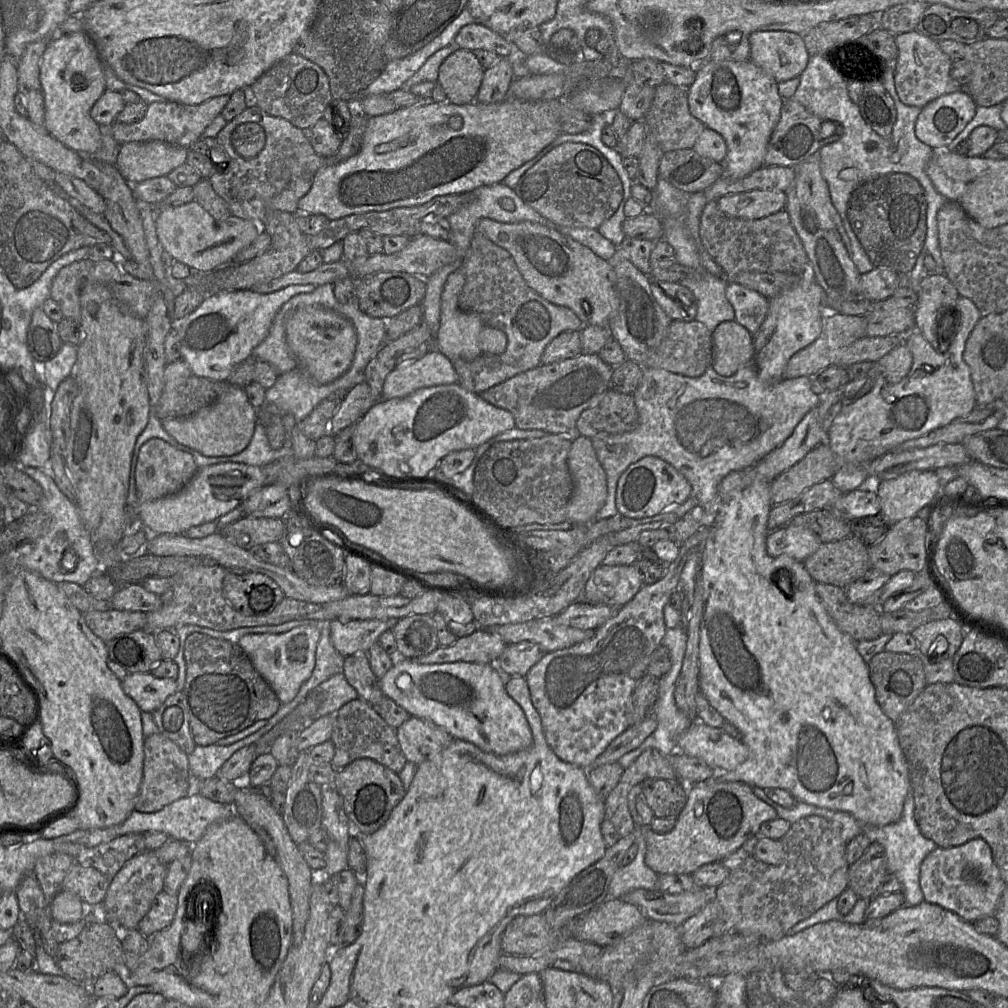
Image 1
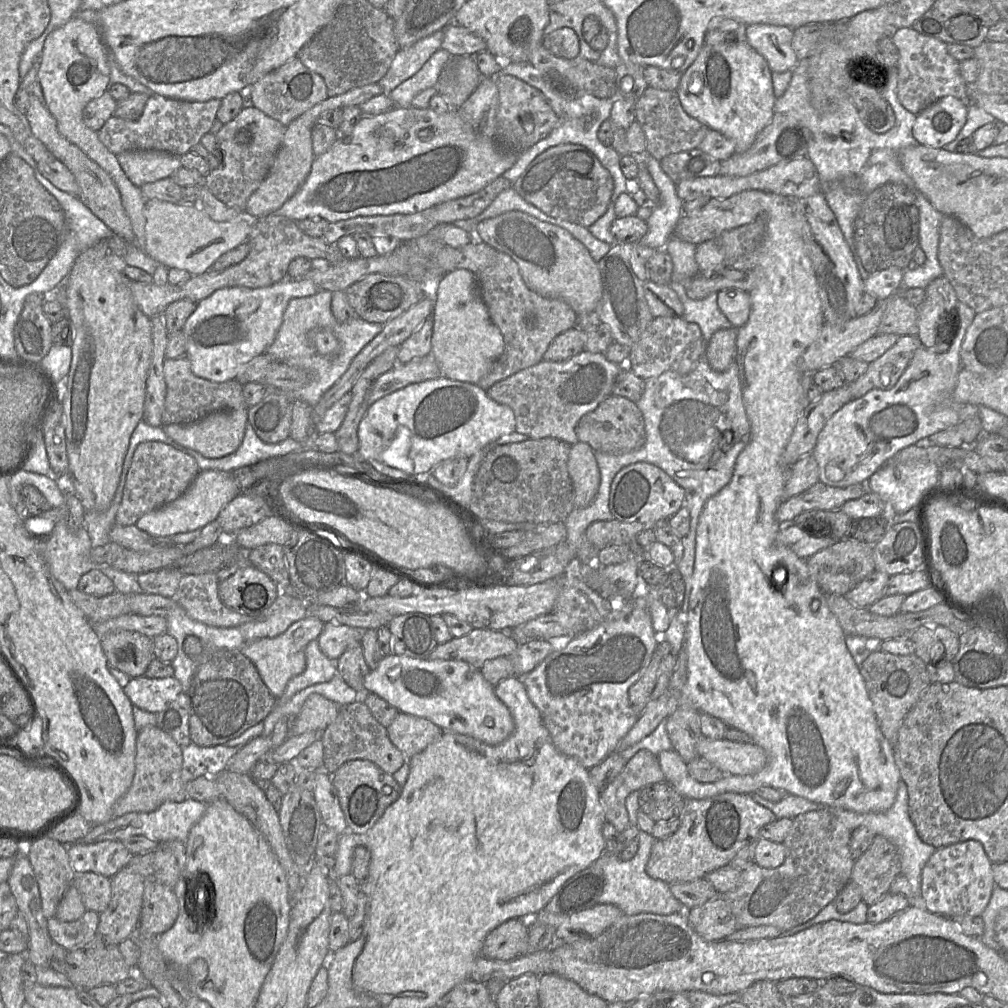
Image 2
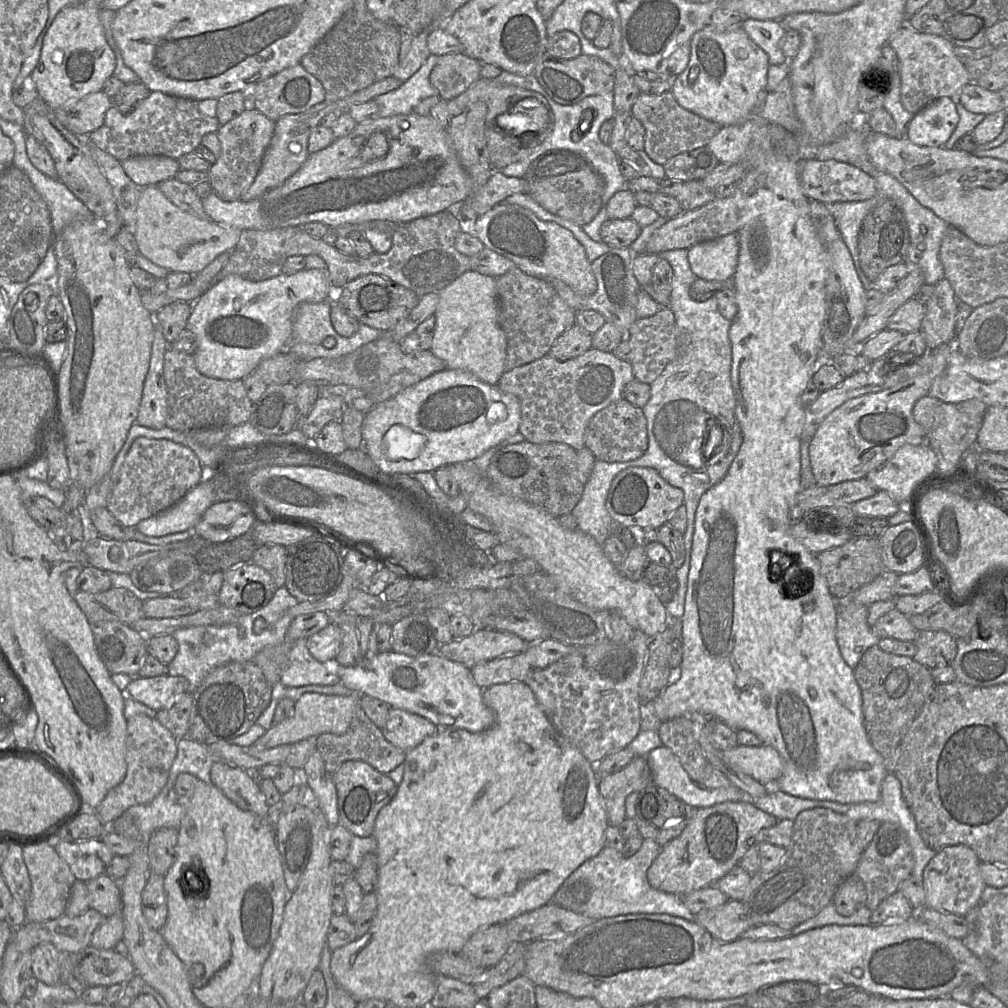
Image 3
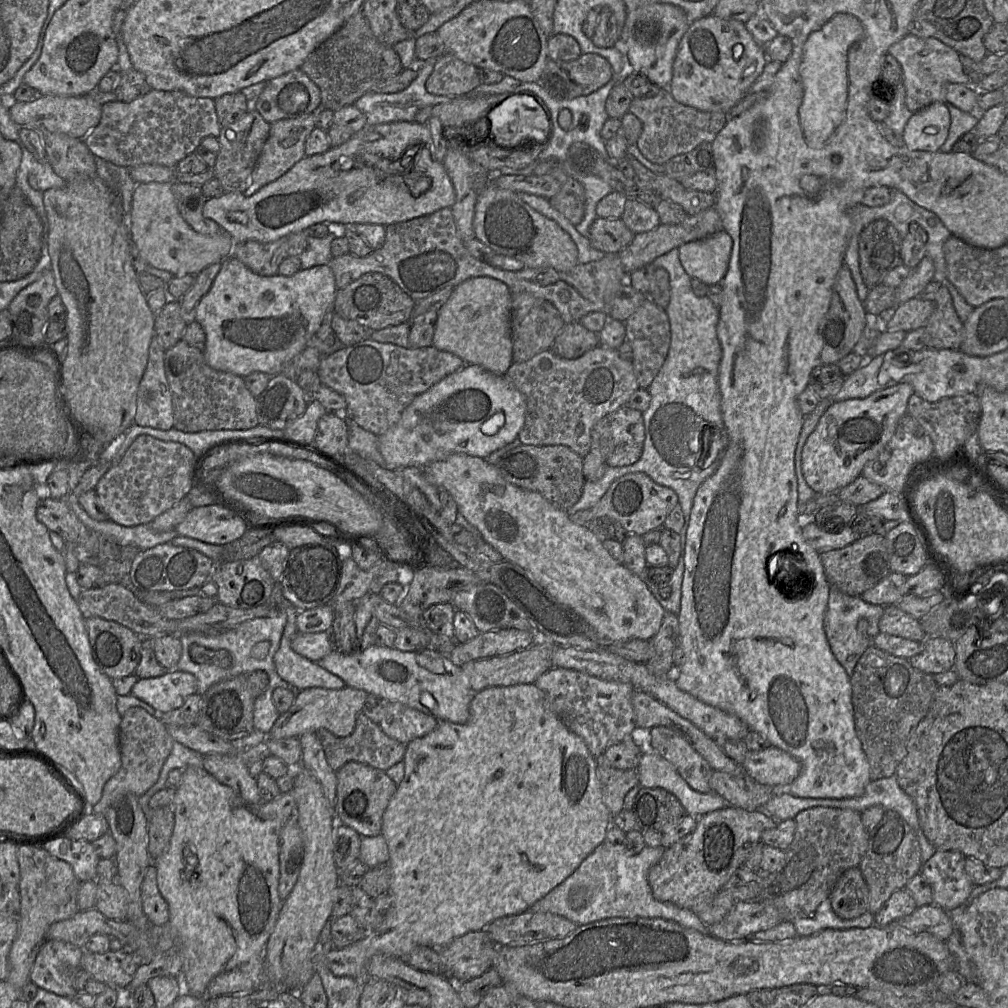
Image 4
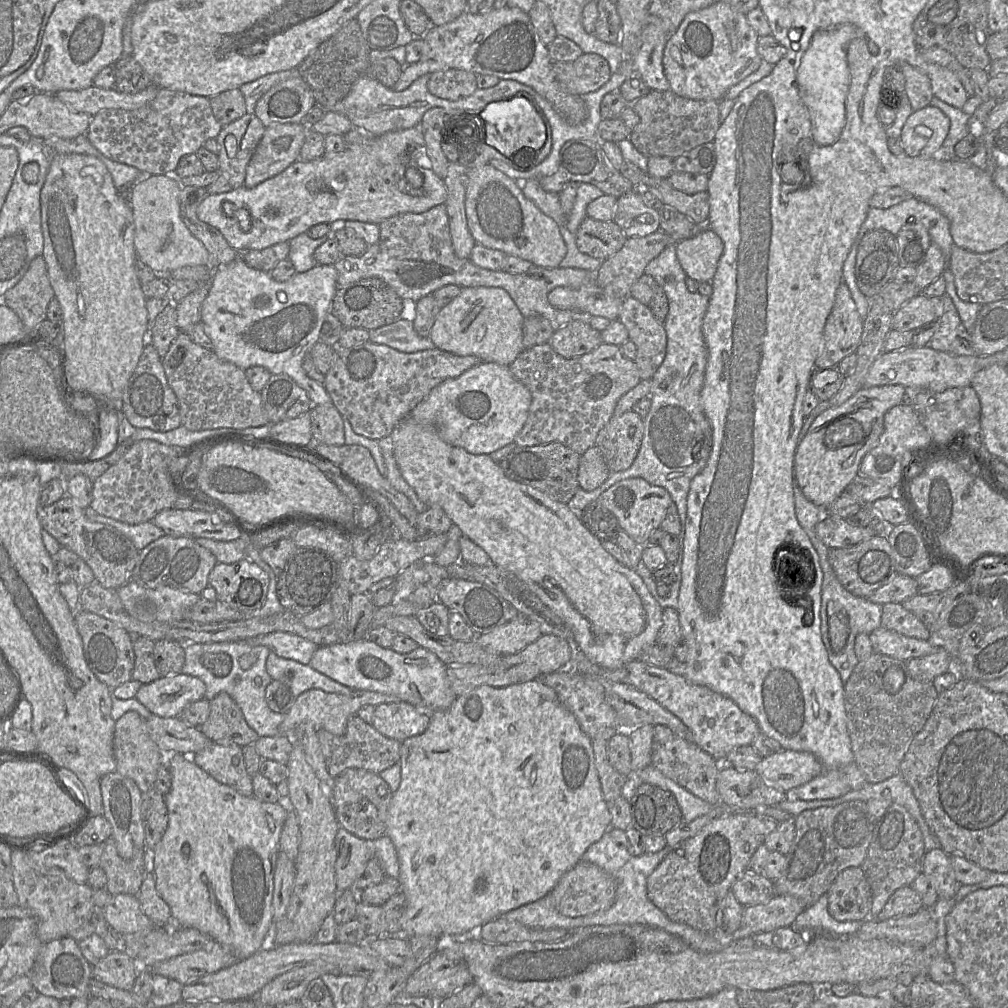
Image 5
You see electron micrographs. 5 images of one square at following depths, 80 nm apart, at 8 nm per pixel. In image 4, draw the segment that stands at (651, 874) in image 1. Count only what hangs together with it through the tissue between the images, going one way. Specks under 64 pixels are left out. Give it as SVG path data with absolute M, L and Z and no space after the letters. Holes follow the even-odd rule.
M607 840L599 844L561 884L552 889L547 895L534 903L528 910L532 912L547 912L562 916L577 925L585 925L607 918L662 918L674 921L684 927L692 928L703 934L710 934L708 926L691 910L681 908L670 902L656 900L648 883L648 871L655 865L664 853L665 848L646 846L638 853L632 854L625 845L613 845ZM574 893L583 894L586 902L578 908L572 906L571 898Z

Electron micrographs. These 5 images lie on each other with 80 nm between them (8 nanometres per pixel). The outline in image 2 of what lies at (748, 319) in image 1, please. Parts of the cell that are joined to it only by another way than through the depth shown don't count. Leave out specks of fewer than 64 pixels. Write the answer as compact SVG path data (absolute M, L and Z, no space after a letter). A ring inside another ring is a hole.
M726 288L718 292L718 307L735 328L746 324L751 303L749 292Z

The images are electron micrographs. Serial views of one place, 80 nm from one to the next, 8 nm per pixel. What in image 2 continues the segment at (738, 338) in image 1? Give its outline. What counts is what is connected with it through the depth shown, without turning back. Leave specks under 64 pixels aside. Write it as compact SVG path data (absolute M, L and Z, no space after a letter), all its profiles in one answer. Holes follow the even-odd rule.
M737 328L716 331L706 348L706 357L713 370L726 371L736 359Z

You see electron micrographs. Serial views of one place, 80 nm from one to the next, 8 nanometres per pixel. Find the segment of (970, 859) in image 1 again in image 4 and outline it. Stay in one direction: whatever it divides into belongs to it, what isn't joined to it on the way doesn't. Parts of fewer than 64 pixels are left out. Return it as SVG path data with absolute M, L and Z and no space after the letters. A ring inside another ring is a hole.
M936 850L922 865L921 874L932 888L933 904L951 911L968 900L975 885L965 871L965 863L966 857L958 851Z

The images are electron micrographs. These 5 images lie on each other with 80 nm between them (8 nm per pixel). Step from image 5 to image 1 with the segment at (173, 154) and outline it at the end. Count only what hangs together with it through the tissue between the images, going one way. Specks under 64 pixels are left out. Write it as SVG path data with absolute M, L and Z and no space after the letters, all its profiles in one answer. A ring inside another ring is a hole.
M230 95L212 97L200 104L189 105L171 100L154 101L147 105L144 117L136 123L121 123L115 120L111 123L112 135L116 141L123 144L130 141L161 140L171 144L189 148L212 120L221 113Z

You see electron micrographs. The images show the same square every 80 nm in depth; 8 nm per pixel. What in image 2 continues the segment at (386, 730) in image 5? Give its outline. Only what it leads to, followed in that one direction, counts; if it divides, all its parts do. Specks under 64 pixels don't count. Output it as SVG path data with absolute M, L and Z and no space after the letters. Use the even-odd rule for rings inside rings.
M399 712L387 727L388 737L406 759L424 751L437 741L444 731L430 720Z

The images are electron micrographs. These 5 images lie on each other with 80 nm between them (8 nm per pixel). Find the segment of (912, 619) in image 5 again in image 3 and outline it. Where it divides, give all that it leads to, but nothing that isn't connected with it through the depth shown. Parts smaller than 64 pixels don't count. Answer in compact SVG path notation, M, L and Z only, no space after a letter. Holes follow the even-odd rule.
M896 607L881 616L871 626L871 629L881 639L893 638L913 642L915 642L919 632L910 622L909 616L901 613Z

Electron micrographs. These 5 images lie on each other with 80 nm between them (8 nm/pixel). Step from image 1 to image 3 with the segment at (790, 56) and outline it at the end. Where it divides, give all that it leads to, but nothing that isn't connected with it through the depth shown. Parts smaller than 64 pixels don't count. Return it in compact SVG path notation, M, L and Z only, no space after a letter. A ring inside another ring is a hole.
M747 19L742 29L768 56L770 65L787 64L788 60L779 48L779 40L787 32L779 21Z

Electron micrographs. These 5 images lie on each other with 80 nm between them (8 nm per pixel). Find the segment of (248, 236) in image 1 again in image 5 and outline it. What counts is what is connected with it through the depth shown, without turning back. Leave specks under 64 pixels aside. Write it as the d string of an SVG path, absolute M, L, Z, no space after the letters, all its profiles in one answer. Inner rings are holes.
M170 174L151 175L136 184L131 191L130 206L134 219L134 248L137 258L154 271L172 272L184 266L206 265L211 269L210 254L204 245L192 235L180 215L180 181Z

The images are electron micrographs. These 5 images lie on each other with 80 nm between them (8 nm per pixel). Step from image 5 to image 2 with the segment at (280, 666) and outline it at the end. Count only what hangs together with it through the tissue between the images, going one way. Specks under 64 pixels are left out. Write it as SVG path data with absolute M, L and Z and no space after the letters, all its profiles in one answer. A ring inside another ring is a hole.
M318 640L308 643L306 650L306 668L303 673L293 677L284 693L276 698L276 706L284 705L299 691L324 682L329 682L336 674L336 661L329 659L320 649Z

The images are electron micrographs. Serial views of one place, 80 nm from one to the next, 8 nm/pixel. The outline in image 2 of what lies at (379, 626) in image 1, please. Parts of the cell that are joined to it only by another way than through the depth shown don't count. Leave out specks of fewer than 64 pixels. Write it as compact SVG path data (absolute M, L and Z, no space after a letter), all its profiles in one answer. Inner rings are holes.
M325 623L317 640L321 651L329 659L337 660L351 643L361 643L366 630L339 623Z

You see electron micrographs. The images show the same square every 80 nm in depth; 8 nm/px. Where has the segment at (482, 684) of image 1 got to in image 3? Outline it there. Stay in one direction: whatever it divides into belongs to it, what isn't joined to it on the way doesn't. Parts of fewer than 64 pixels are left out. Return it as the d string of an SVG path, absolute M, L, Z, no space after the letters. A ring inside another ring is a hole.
M394 651L378 652L373 658L362 658L359 665L352 667L342 666L336 659L323 664L352 692L382 700L391 708L420 715L438 728L477 733L489 729L495 722L493 711L483 702L483 689L476 684L470 669L438 654L408 656Z

